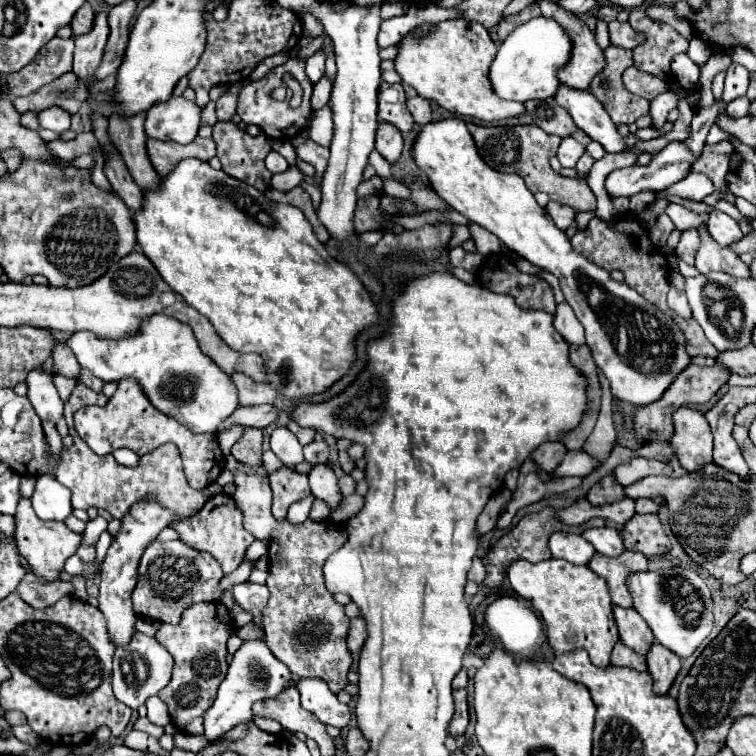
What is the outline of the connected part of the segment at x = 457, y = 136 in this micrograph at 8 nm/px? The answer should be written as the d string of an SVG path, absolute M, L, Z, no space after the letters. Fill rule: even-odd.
M447 117L419 127L421 129L411 147L411 157L421 173L429 179L433 191L451 209L497 235L523 259L559 277L567 303L573 307L579 323L585 327L587 347L591 349L597 367L607 377L615 399L631 405L649 405L657 401L677 373L689 365L685 339L671 315L667 325L667 313L647 303L629 285L613 281L605 269L579 255L571 247L565 233L555 227L549 213L537 205L533 193L519 175L501 173L487 167L487 163L477 155L475 141L463 119ZM623 331L629 337L627 355L621 355L617 349L619 335ZM627 357L635 359L635 367L627 361Z

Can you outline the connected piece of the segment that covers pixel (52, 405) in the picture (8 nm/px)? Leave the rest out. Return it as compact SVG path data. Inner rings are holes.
M43 367L35 369L27 377L29 387L29 401L35 407L41 421L57 423L63 417L63 401L53 385L53 375L47 373Z

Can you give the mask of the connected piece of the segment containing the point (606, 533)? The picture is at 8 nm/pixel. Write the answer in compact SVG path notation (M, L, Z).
M599 527L599 529L585 529L583 539L587 539L597 553L617 557L623 551L623 541L619 537L619 529L615 527Z

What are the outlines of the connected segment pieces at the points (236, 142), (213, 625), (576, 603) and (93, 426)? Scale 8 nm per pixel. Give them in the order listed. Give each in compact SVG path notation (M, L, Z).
M225 121L225 123L213 125L213 141L217 143L217 157L219 157L225 173L253 185L259 191L265 191L269 187L271 173L265 167L265 157L271 151L271 139L267 135L261 133L257 137L251 137L247 131L241 131L235 123Z
M197 603L185 609L179 625L161 625L155 639L175 659L173 677L167 687L159 691L159 699L167 703L169 715L179 731L189 735L203 733L203 713L213 705L219 683L227 673L227 637L235 627L231 625L229 611L221 603Z
M547 559L539 563L513 561L507 577L515 593L527 599L535 611L541 613L547 625L547 639L555 653L567 653L569 649L585 649L591 663L607 667L611 649L619 639L617 625L611 613L611 597L607 583L585 565L571 565L563 559Z
M121 379L115 395L107 401L105 407L83 407L75 413L75 429L79 437L97 453L97 455L107 455L119 447L127 447L135 451L137 455L145 455L153 451L159 445L165 445L167 441L175 443L181 459L183 459L183 469L185 477L191 487L203 489L219 477L219 473L225 469L225 457L219 449L217 437L215 435L201 435L201 433L191 433L185 425L177 423L173 417L167 417L159 409L155 409L143 391L139 389L135 379Z

